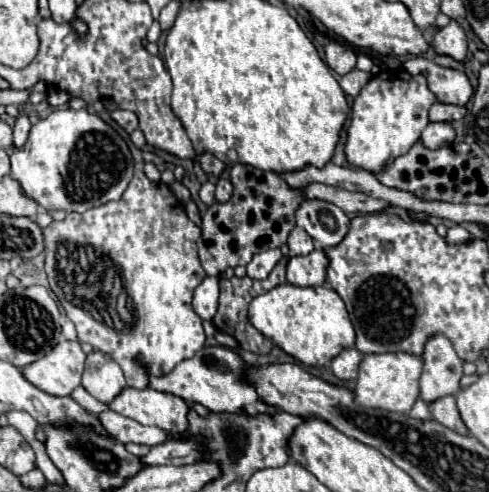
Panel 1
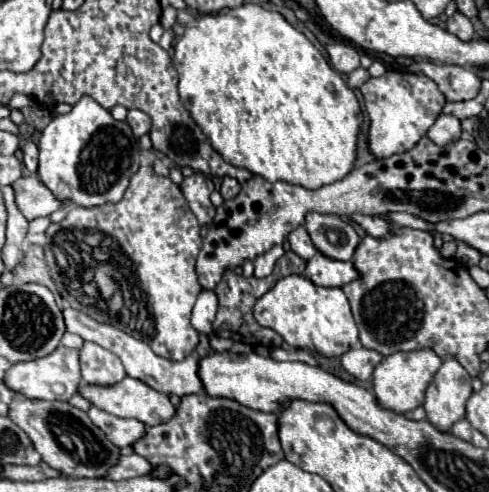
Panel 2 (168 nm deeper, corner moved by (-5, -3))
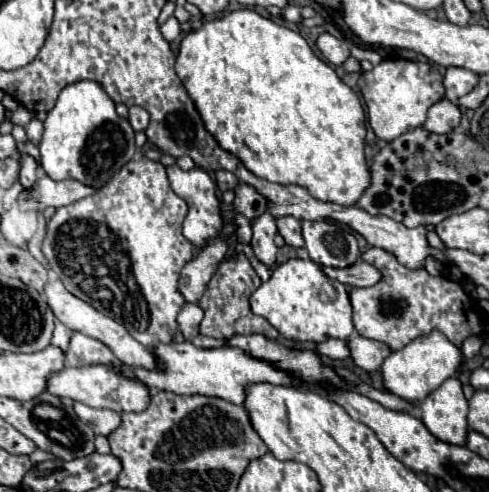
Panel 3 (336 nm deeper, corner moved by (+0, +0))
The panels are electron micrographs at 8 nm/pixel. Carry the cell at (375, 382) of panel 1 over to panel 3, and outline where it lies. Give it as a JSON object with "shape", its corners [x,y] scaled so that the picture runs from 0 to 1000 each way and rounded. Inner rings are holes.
{"shape":[[[881,675],[881,679],[849,687],[824,711],[800,715],[787,728],[787,736],[779,744],[783,785],[800,801],[812,801],[828,813],[861,817],[865,809],[873,809],[873,801],[881,801],[890,789],[898,789],[918,764],[930,764],[939,740],[943,740],[939,711],[906,679]]]}

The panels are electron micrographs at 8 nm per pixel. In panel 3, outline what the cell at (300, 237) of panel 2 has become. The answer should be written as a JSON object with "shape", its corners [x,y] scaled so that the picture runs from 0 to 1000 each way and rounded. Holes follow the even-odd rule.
{"shape":[[[579,439],[566,447],[566,463],[571,463],[571,476],[583,484],[583,496],[599,504],[624,500],[624,488],[616,480],[616,447],[599,439]]]}

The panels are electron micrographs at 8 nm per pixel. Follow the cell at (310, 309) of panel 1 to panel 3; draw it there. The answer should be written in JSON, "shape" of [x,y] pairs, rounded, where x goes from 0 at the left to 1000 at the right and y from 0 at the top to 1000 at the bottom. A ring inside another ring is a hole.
{"shape":[[[587,528],[566,541],[554,565],[513,598],[509,614],[526,642],[542,646],[579,687],[599,695],[665,695],[673,687],[710,691],[726,671],[706,581],[669,565],[640,528]]]}

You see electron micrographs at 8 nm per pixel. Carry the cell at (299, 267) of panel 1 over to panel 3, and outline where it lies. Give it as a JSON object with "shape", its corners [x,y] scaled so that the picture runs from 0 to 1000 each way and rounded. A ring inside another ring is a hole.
{"shape":[[[726,533],[714,545],[673,545],[673,541],[656,541],[661,557],[673,561],[677,569],[689,569],[697,577],[710,581],[763,581],[775,573],[779,557],[771,553],[771,545],[763,545],[751,533]]]}

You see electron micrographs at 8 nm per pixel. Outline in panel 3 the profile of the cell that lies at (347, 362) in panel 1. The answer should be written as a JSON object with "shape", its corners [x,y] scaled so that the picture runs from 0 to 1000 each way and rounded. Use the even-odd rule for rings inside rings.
{"shape":[[[730,675],[718,679],[710,703],[718,711],[718,728],[722,728],[726,744],[734,744],[738,752],[751,752],[751,756],[775,752],[783,732],[800,720],[800,711],[783,695],[742,687]]]}

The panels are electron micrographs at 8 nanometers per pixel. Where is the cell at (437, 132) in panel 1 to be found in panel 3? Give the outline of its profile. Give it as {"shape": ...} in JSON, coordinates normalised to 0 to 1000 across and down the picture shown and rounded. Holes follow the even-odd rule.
{"shape":[[[906,199],[877,220],[873,244],[865,256],[885,272],[918,272],[939,256],[939,248],[943,248],[939,215]]]}

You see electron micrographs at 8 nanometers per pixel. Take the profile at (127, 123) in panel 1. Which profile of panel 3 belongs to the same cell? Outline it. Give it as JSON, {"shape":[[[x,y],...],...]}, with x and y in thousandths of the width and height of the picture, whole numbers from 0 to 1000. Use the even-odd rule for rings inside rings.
{"shape":[[[268,215],[264,220],[264,252],[272,264],[297,264],[305,252],[305,228],[288,215]]]}

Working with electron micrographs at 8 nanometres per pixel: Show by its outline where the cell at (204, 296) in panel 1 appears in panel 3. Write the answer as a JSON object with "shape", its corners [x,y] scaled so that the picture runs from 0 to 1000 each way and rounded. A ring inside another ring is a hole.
{"shape":[[[378,618],[374,630],[362,642],[366,667],[378,683],[378,691],[391,691],[407,679],[407,654],[415,650],[415,630],[407,618]]]}

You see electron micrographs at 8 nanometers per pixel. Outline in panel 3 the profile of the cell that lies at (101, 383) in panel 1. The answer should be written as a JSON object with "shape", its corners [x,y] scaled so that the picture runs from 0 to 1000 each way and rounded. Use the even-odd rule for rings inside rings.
{"shape":[[[153,675],[145,687],[145,699],[137,707],[137,740],[153,744],[153,748],[170,748],[170,744],[190,744],[190,740],[211,740],[211,744],[227,744],[239,736],[235,720],[202,691],[182,687],[166,675]]]}

